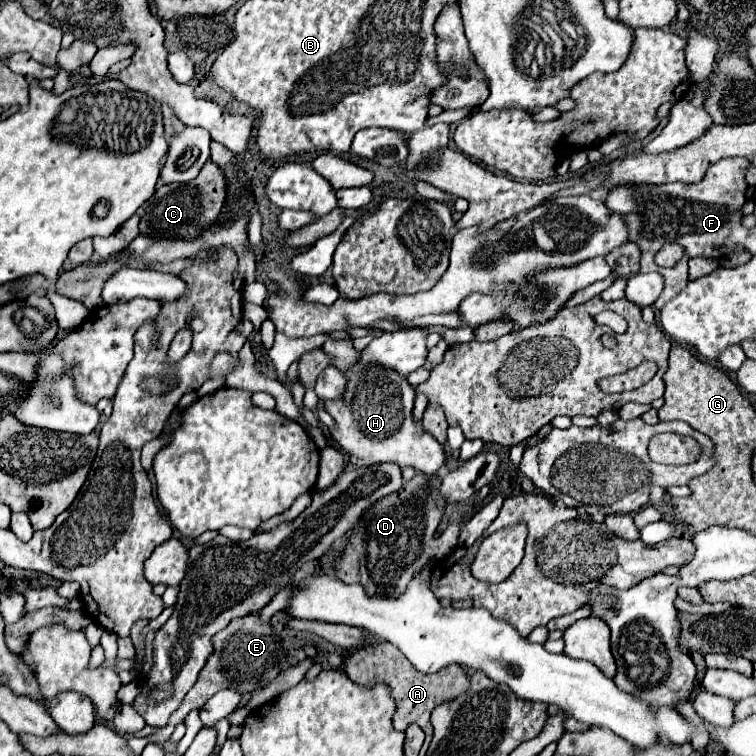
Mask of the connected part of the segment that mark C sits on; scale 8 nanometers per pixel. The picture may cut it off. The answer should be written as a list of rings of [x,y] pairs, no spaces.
[[[206,162],[200,174],[186,184],[186,188],[180,184],[160,186],[140,216],[140,234],[152,240],[164,240],[166,236],[170,240],[196,240],[208,224],[216,224],[216,216],[222,212],[226,204],[224,184],[224,172],[220,172],[220,166]]]

